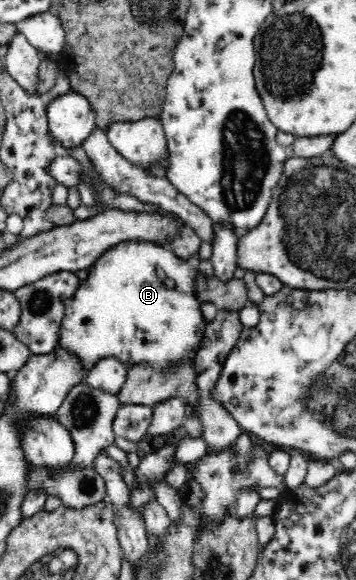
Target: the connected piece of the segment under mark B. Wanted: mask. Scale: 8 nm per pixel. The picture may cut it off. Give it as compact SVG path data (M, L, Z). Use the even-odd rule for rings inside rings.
M137 239L137 241L121 241L121 243L113 245L113 247L109 247L109 249L87 269L86 279L81 281L81 285L77 287L77 291L73 293L71 300L65 303L65 315L63 315L61 327L59 327L57 348L67 350L67 353L71 354L71 356L77 360L77 364L85 370L85 375L87 375L90 369L93 369L93 366L98 361L105 358L115 358L125 364L127 369L137 364L147 364L147 366L151 366L151 368L157 372L162 372L171 366L180 366L186 361L193 361L206 334L207 325L207 320L200 310L202 302L198 298L198 295L196 295L196 279L199 275L199 264L201 261L197 253L193 253L191 257L179 257L167 246L159 245L152 241L141 241L140 239Z

